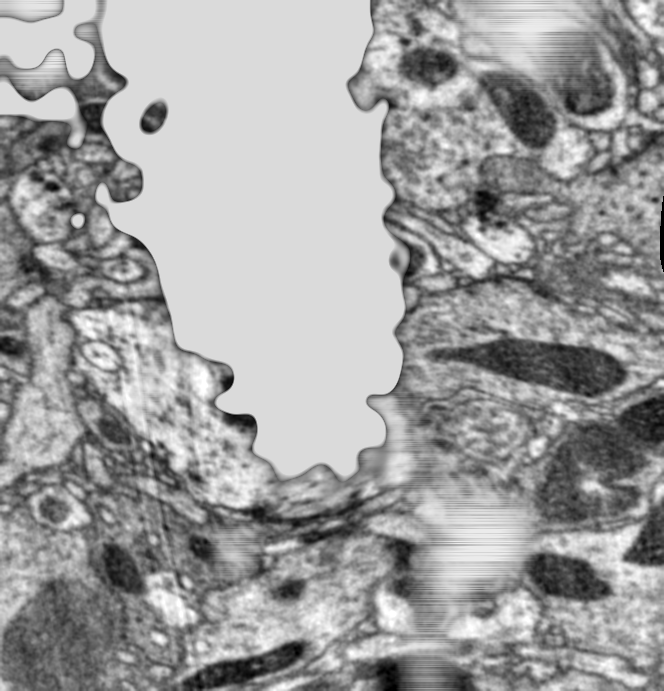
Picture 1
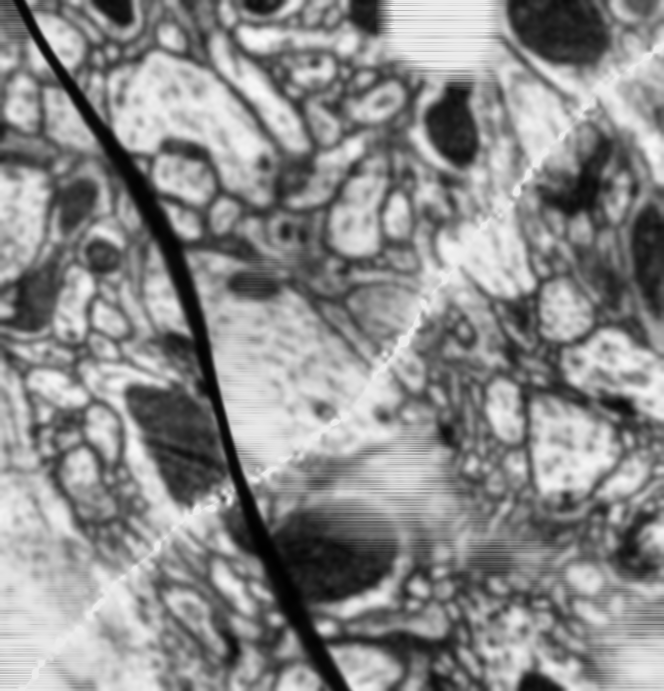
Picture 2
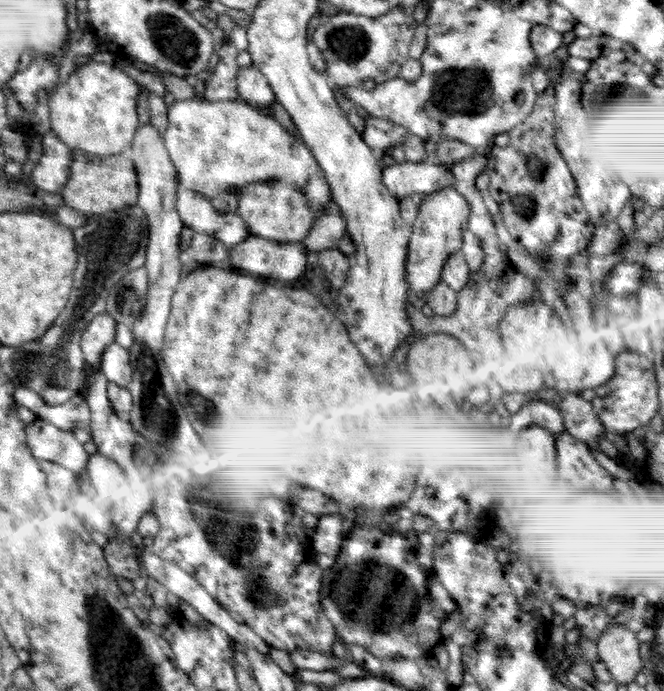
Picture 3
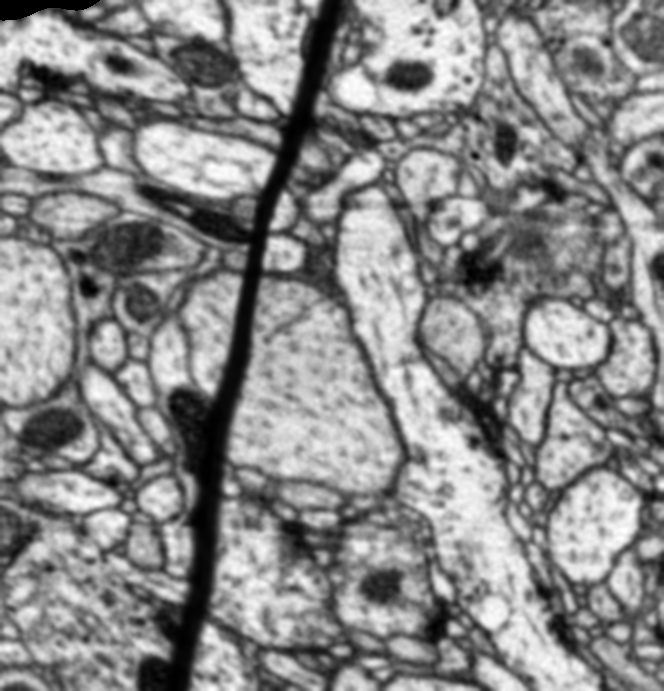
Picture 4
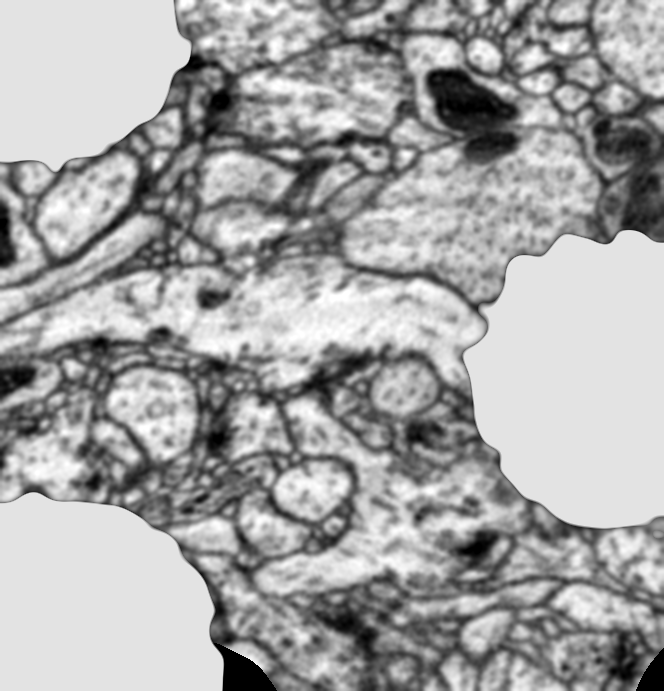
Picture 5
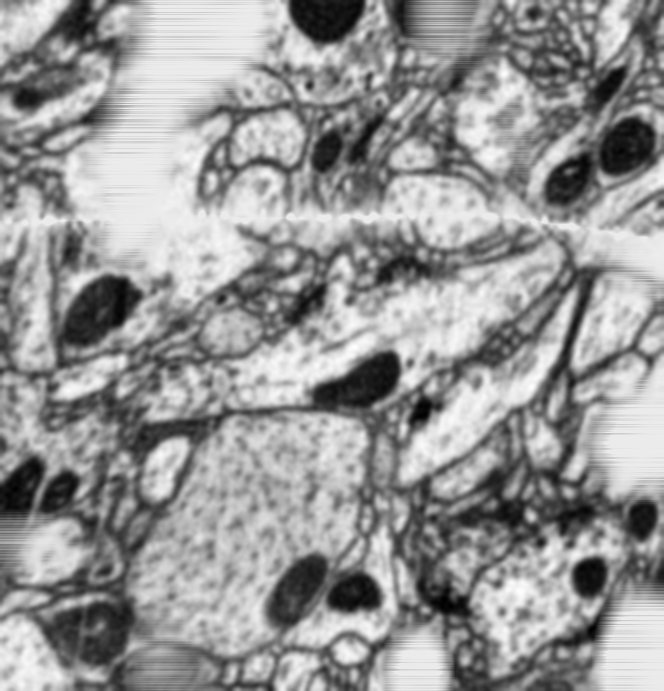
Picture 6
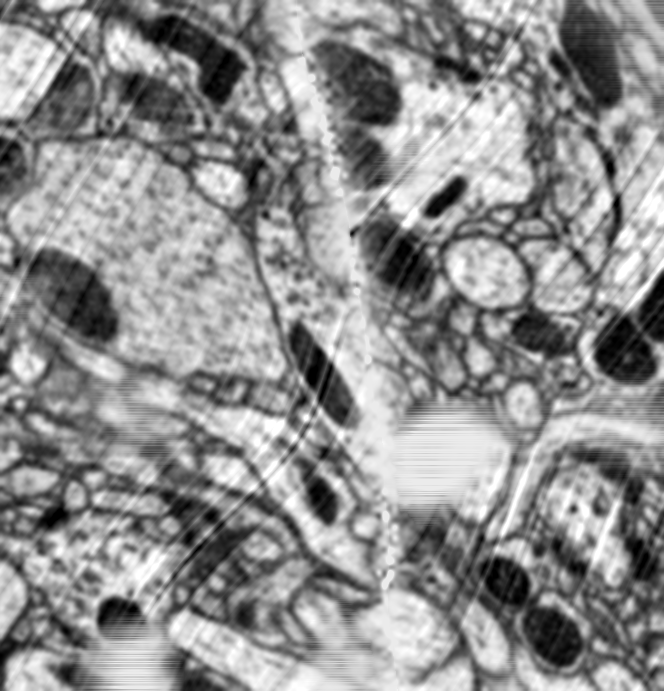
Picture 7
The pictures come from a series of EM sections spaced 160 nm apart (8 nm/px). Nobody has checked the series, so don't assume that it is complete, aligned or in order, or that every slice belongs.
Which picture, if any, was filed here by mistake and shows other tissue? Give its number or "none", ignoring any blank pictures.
1

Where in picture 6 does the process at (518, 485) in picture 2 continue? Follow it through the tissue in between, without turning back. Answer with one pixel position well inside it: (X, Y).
(325, 239)

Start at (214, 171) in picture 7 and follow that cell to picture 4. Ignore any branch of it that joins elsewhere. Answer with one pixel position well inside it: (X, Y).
(280, 253)

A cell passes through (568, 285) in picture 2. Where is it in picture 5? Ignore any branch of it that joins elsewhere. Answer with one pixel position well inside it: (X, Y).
(271, 534)

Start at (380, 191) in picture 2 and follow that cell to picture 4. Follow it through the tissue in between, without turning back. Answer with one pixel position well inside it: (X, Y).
(426, 175)

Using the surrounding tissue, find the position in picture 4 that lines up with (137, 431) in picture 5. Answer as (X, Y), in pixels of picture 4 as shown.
(614, 541)

